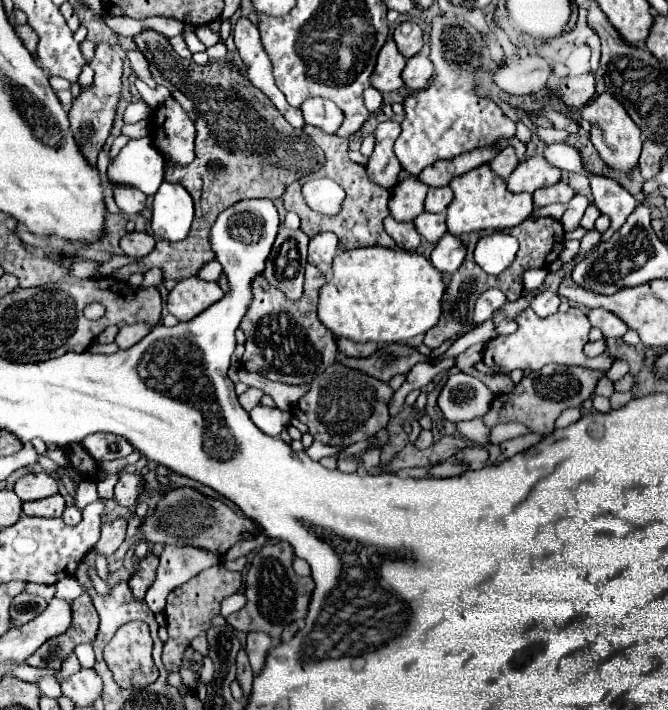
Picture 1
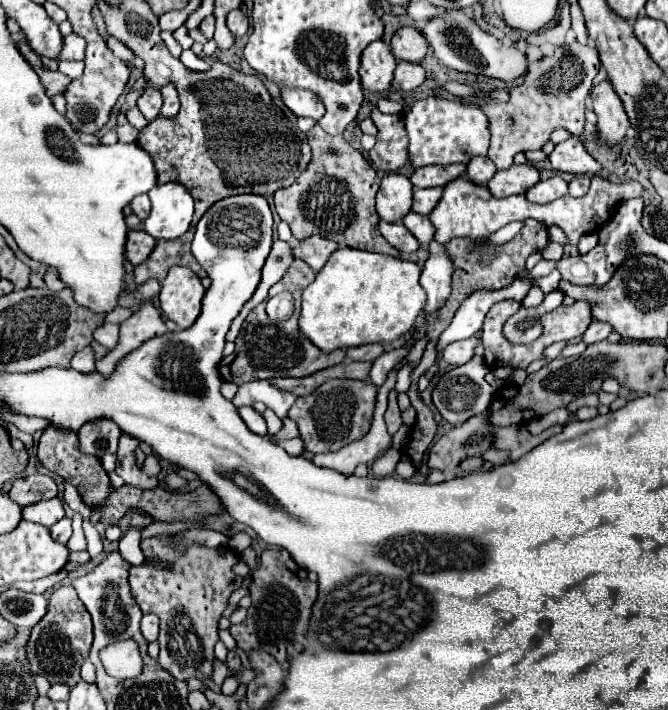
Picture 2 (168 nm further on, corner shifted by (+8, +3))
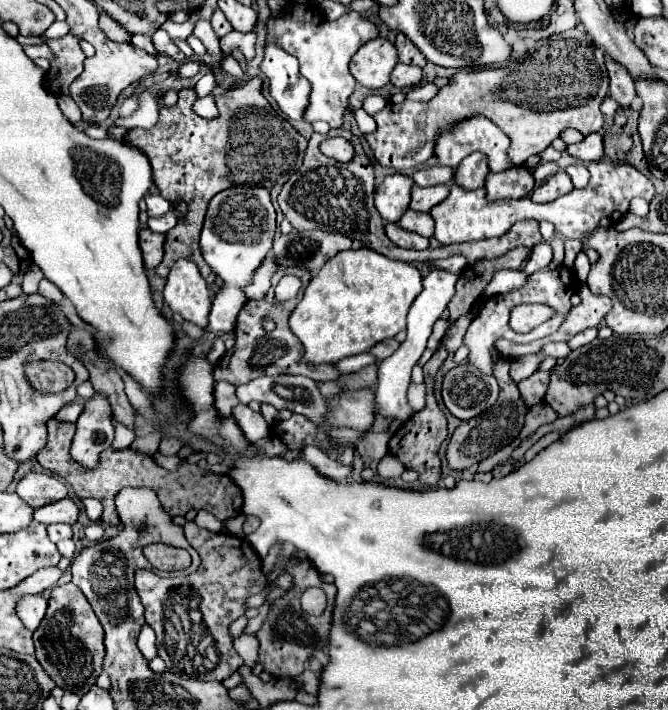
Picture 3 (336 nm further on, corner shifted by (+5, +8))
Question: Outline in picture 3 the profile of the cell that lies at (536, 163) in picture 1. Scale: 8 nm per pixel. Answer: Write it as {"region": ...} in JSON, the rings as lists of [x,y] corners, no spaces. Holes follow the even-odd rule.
{"region":[[[527,166],[507,168],[503,172],[489,172],[485,182],[487,200],[525,198],[533,188],[535,188],[535,178]]]}

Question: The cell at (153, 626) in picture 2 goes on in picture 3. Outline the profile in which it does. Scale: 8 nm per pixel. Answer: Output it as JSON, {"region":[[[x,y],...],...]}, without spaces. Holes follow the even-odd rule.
{"region":[[[145,624],[145,626],[141,628],[137,646],[139,646],[139,650],[143,652],[143,656],[147,656],[147,660],[151,660],[151,658],[157,654],[157,650],[155,650],[155,632],[153,632],[153,628],[151,628],[149,624]]]}

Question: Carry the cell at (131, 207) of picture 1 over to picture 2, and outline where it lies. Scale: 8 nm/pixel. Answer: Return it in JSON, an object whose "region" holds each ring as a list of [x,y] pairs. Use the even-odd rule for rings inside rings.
{"region":[[[148,195],[136,197],[136,199],[130,203],[130,207],[132,207],[134,213],[144,221],[144,219],[150,215],[150,199],[148,199]]]}

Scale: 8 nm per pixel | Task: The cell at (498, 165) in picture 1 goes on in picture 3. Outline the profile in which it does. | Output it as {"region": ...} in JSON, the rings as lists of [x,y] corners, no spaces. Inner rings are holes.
{"region":[[[473,152],[457,166],[453,180],[455,180],[455,184],[459,184],[467,190],[475,190],[485,184],[487,172],[489,172],[487,156],[483,156],[481,152]]]}

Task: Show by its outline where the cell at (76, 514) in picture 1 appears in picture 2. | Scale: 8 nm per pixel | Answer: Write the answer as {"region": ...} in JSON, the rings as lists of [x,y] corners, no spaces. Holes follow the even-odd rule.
{"region":[[[64,517],[60,519],[56,525],[50,527],[50,533],[52,533],[52,539],[58,541],[58,543],[68,543],[70,535],[72,535],[72,525],[70,525],[70,519]]]}

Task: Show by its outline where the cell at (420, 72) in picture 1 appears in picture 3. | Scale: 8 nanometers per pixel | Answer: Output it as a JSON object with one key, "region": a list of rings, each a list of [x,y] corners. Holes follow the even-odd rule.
{"region":[[[399,62],[391,72],[391,84],[397,88],[411,88],[423,80],[423,70],[419,66],[409,66]]]}

